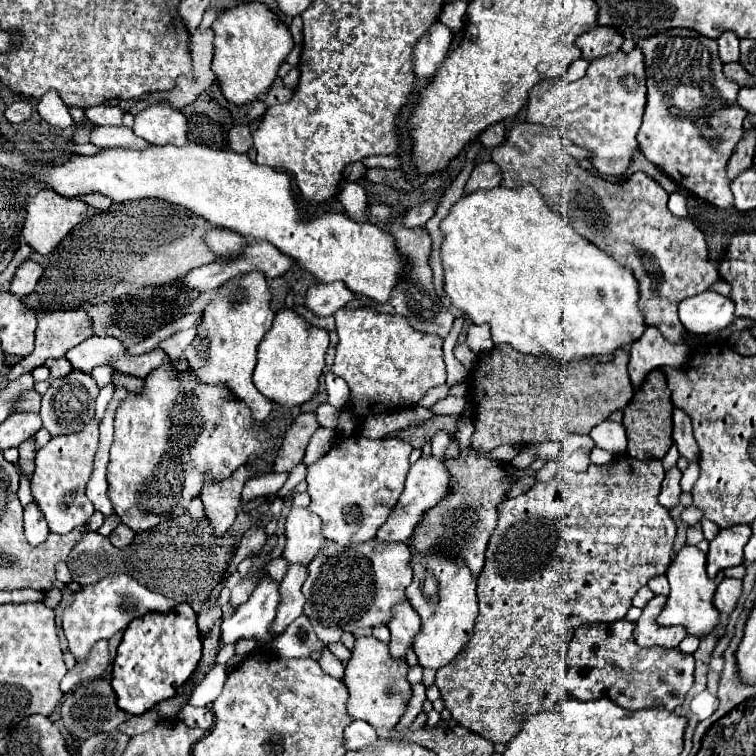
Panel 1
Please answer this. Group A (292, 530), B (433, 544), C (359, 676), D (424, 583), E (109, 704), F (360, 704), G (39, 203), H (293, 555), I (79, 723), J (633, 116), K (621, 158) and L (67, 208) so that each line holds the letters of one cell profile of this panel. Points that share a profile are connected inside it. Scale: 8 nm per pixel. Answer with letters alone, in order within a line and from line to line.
A H
B
C F
D
E I
G L
J K

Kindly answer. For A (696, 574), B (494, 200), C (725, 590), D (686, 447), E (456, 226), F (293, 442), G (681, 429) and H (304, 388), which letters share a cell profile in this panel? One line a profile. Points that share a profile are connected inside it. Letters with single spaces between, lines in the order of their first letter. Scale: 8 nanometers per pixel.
A
B E
C
D G
F
H

